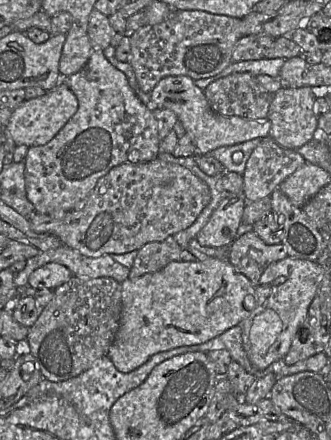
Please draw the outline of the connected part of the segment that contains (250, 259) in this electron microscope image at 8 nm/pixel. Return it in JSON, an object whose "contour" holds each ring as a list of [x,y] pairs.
{"contour":[[[253,230],[237,237],[228,248],[228,260],[236,272],[245,275],[255,287],[264,272],[272,263],[280,261],[288,256],[285,246],[280,243],[276,245],[266,244]]]}

